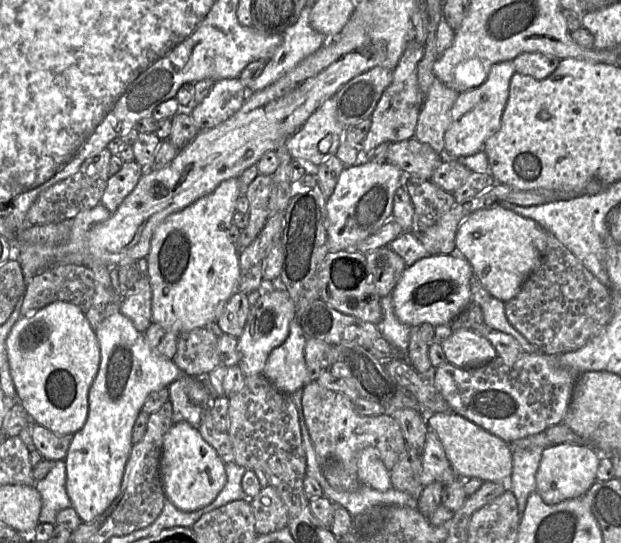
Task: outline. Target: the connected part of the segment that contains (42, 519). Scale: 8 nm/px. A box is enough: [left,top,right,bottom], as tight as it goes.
[34,459,71,525]

